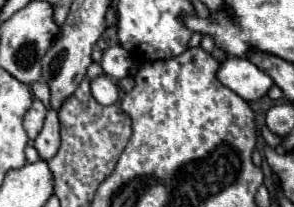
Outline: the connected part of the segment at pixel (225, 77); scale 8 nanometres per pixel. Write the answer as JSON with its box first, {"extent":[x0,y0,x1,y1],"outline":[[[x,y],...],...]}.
{"extent":[217,57,271,101],"outline":[[[225,57],[219,61],[217,79],[229,87],[233,93],[237,93],[245,101],[253,101],[263,97],[271,83],[271,77],[257,69],[249,59],[245,57]]]}

